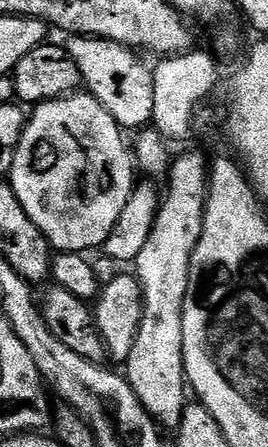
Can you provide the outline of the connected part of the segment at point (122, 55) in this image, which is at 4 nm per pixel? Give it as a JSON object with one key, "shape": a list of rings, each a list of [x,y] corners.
{"shape":[[[71,35],[64,48],[78,67],[85,88],[122,129],[145,128],[153,117],[154,85],[152,70],[144,65],[131,48],[100,36]]]}

